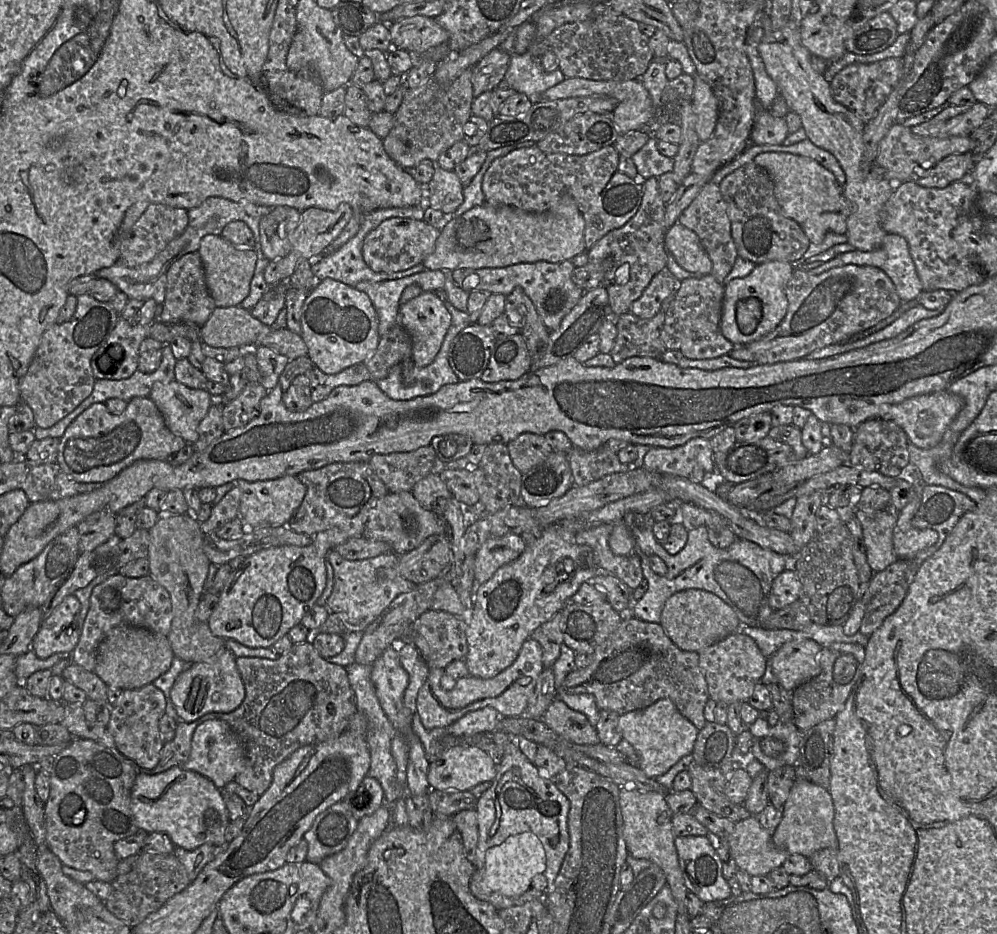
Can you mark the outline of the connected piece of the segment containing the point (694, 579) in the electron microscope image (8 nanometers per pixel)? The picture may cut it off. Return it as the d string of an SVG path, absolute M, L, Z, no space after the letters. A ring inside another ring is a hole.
M651 517L650 526L645 529L636 528L633 524L632 534L635 538L634 553L638 554L641 559L641 567L643 576L648 582L648 588L644 596L635 602L632 609L632 615L642 621L660 623L661 613L665 602L673 594L687 589L701 589L711 592L728 604L737 615L741 624L749 627L761 627L769 616L773 613L773 609L769 605L769 594L774 579L789 566L789 557L785 557L770 549L765 549L758 544L736 538L735 541L725 549L714 547L708 538L708 527L703 525L696 529L688 531L687 542L683 549L675 555L669 554L662 544L656 541L652 527L654 524ZM656 555L661 558L666 566L667 573L664 576L656 574L649 563L649 556Z

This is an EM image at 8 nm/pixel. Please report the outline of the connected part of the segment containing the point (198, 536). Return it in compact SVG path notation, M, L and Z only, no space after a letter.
M193 514L160 515L149 530L149 573L168 591L173 617L167 635L174 656L197 663L209 659L224 648L226 639L212 634L207 622L195 618L195 610L205 592L210 561L203 550L204 533Z

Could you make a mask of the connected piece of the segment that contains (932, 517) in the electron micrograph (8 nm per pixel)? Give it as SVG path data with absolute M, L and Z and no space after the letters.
M924 485L921 504L912 519L912 525L917 529L937 531L938 539L934 545L919 551L914 560L922 563L932 556L942 546L961 516L975 507L975 501L963 493L941 485Z

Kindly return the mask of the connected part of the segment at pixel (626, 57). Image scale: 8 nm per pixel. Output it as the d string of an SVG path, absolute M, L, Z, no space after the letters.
M606 3L593 6L591 17L585 21L565 23L547 37L549 50L558 58L559 69L566 78L599 81L633 80L645 73L654 55L639 22L613 10Z

